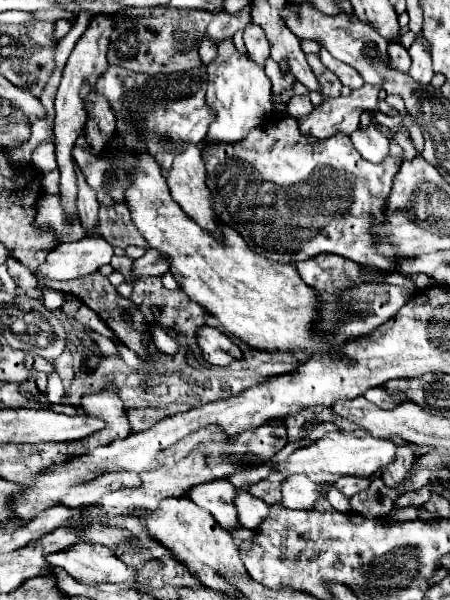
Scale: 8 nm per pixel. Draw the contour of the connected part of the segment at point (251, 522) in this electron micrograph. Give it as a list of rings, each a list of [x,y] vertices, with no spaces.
[[[238,490],[238,496],[234,498],[234,504],[238,508],[238,520],[242,520],[244,528],[258,528],[258,520],[262,520],[266,516],[266,508],[258,512],[258,498],[254,498],[252,494],[248,494],[246,490]]]

